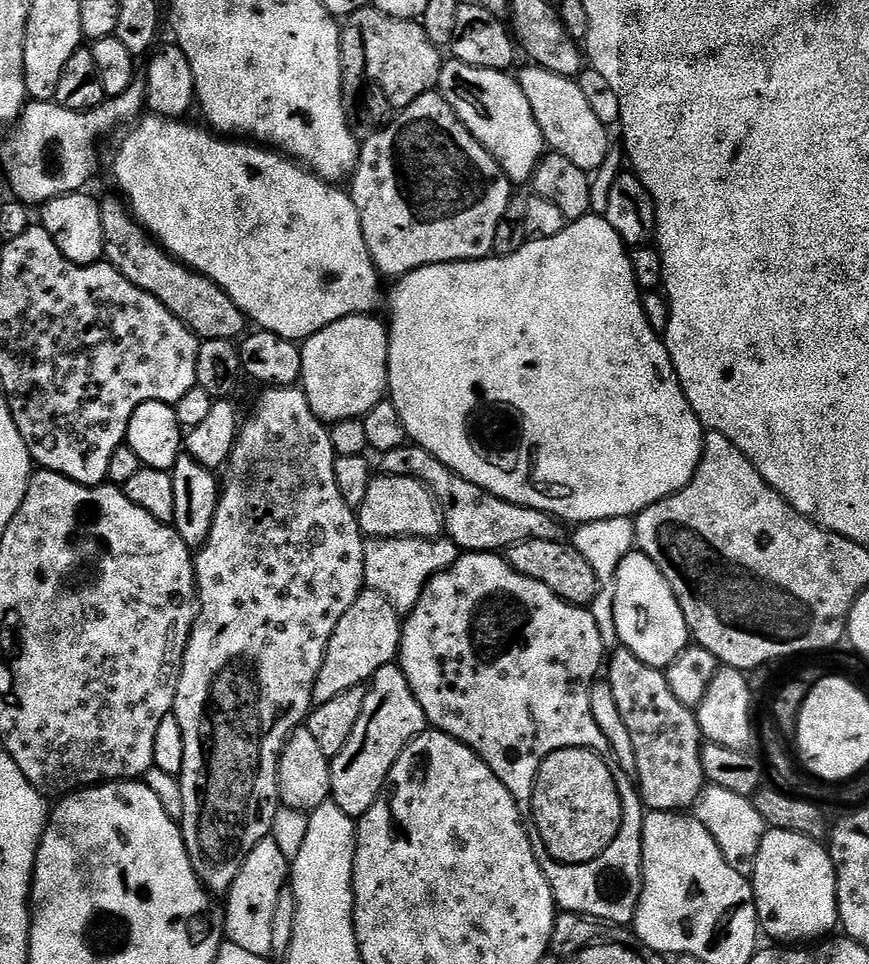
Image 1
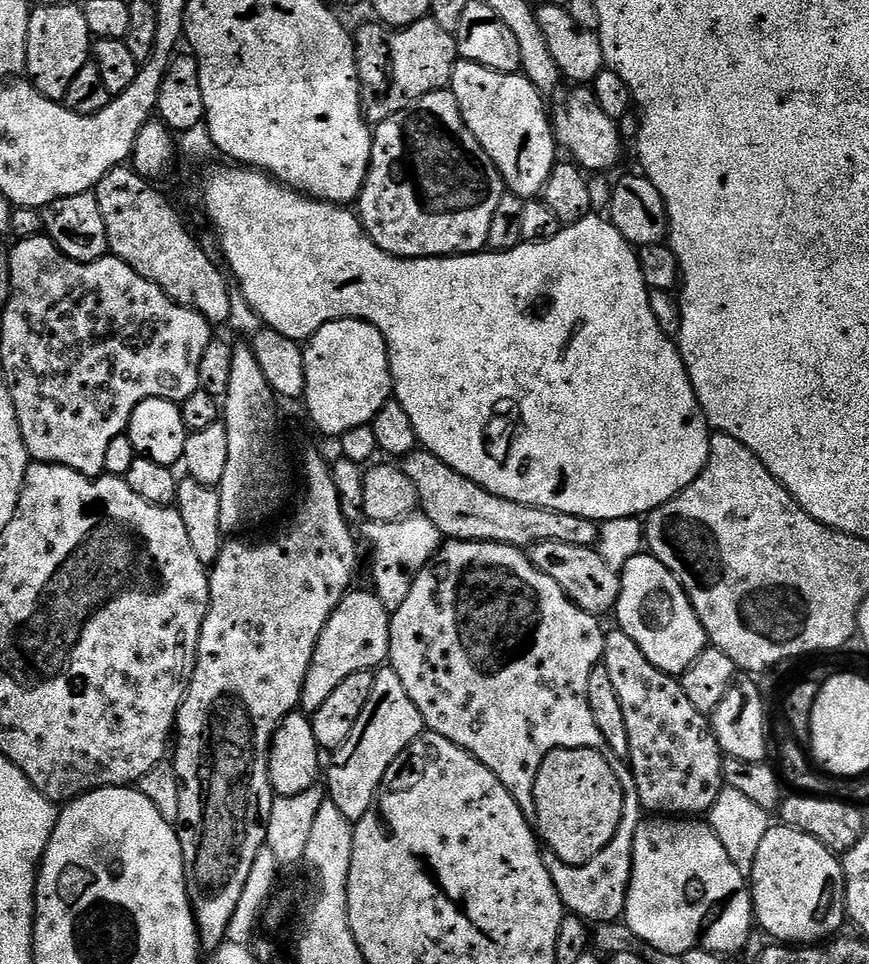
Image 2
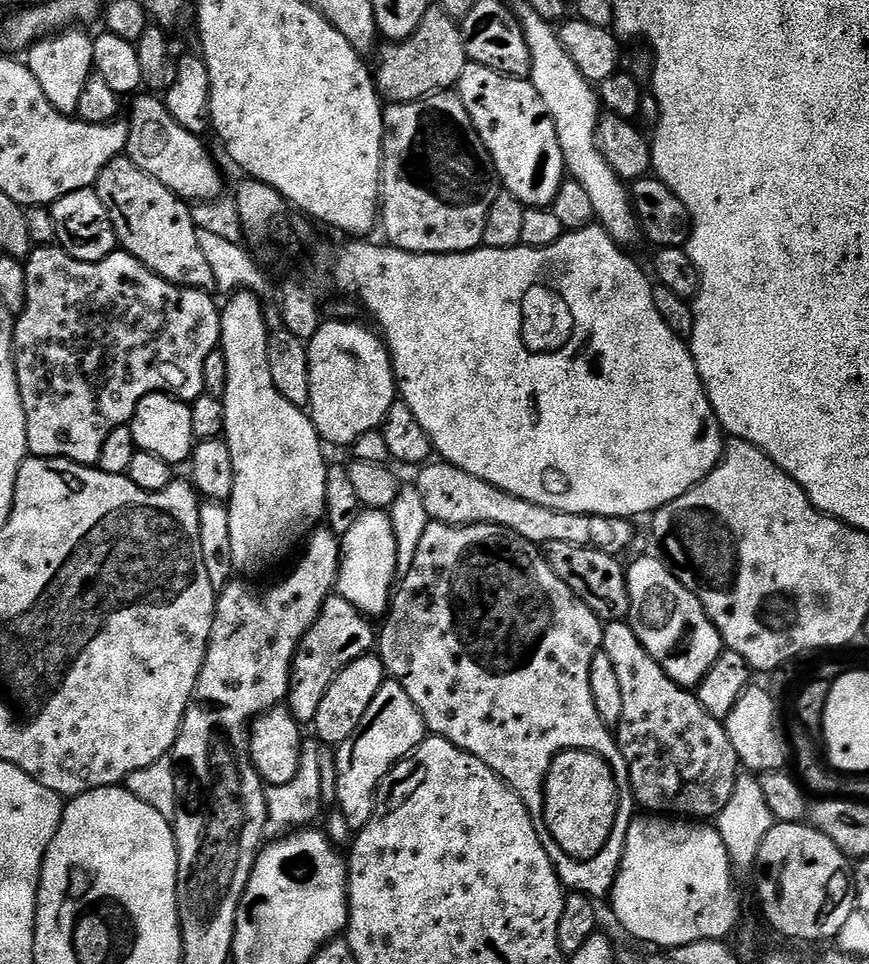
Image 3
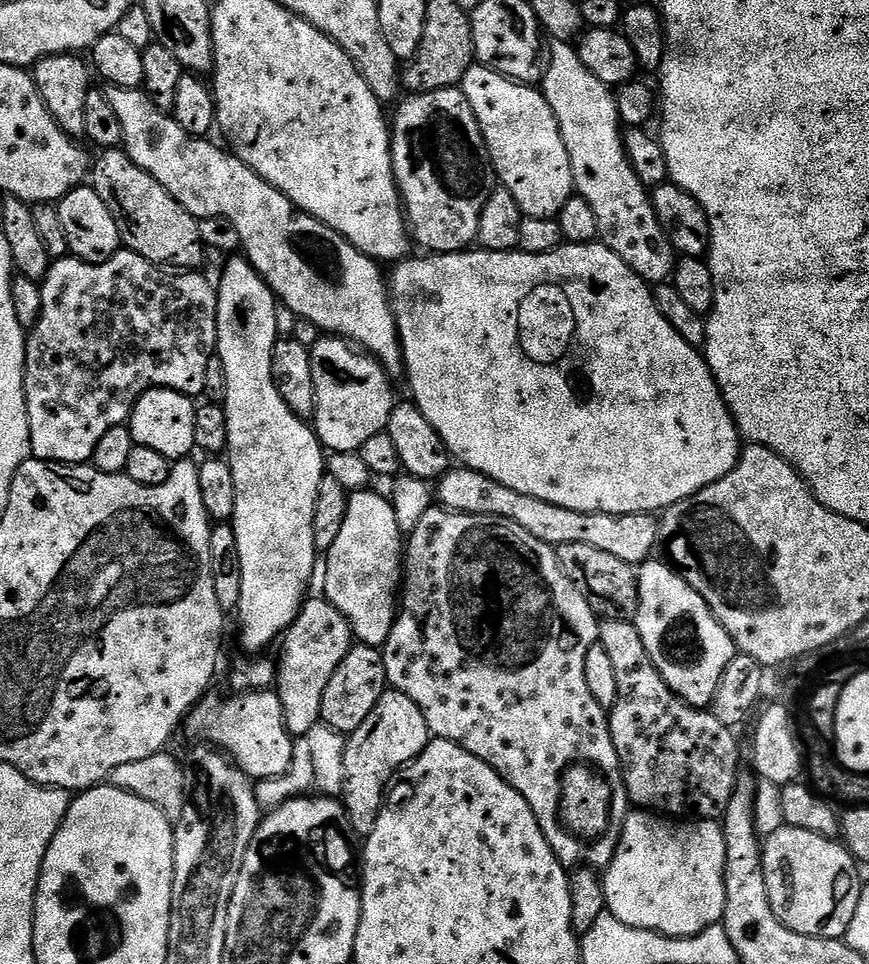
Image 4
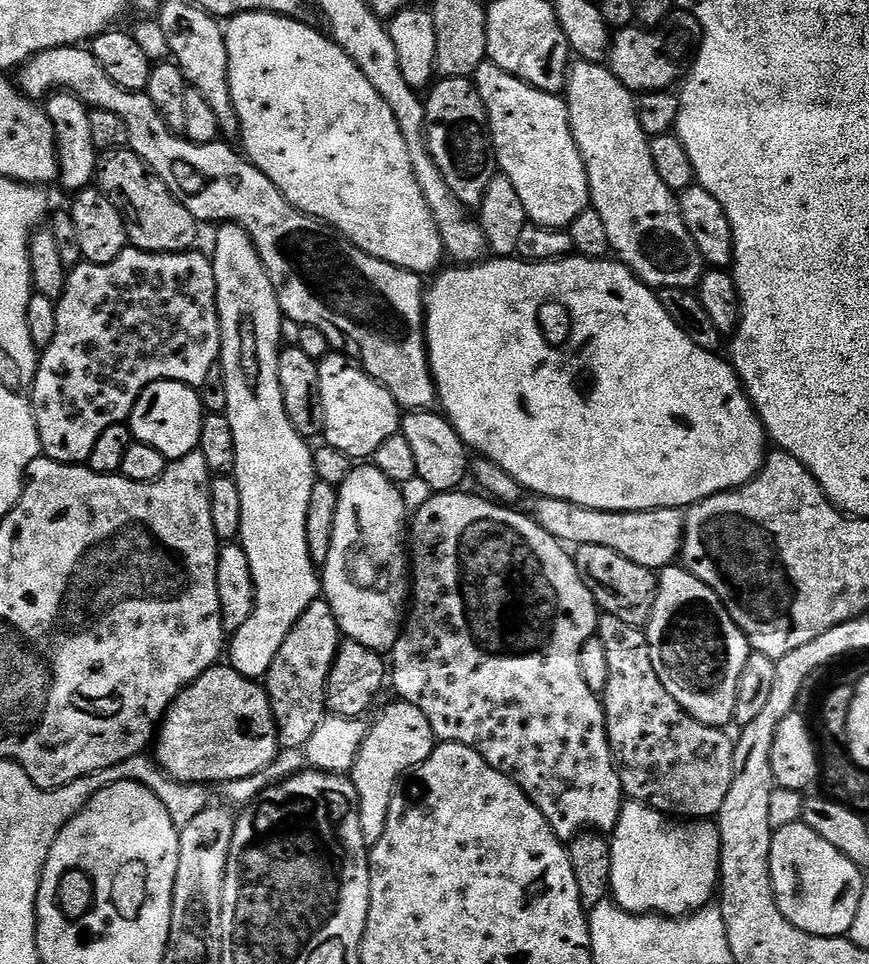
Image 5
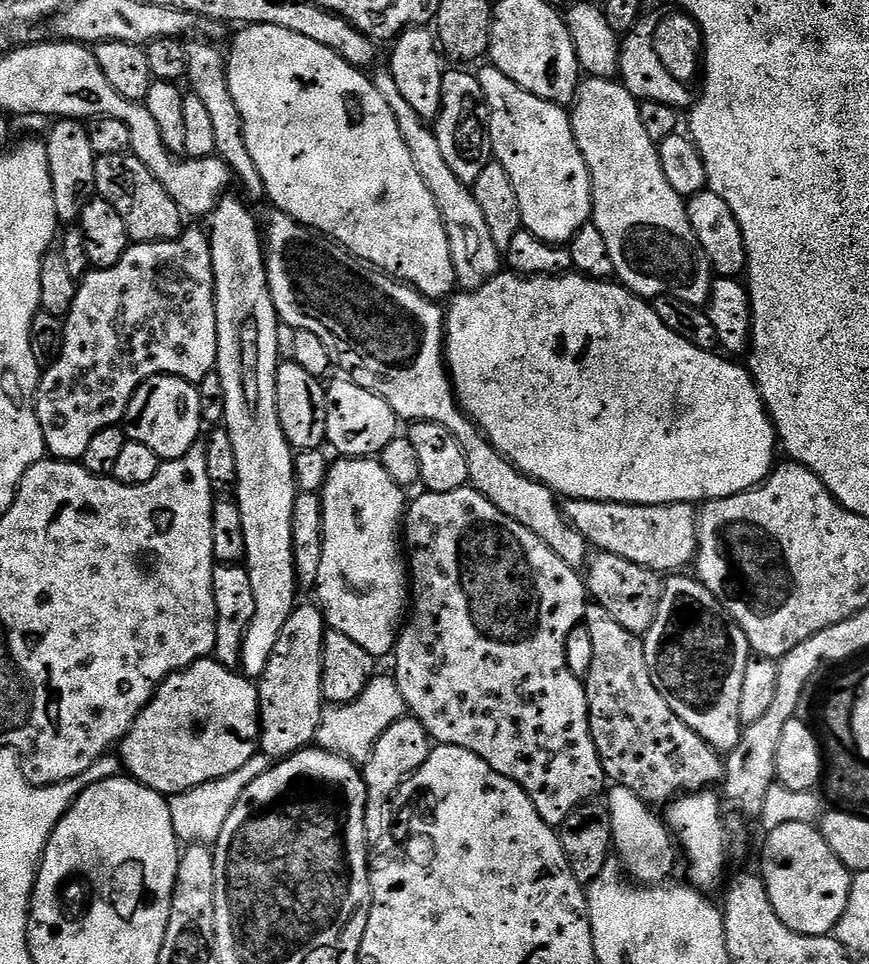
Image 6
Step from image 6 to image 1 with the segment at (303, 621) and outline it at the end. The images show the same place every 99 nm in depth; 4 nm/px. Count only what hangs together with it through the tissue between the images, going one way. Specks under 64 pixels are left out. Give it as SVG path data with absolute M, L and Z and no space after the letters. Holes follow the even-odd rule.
M371 590L361 592L354 606L342 614L342 622L338 622L338 630L334 630L330 646L326 646L326 658L322 658L322 670L318 670L318 678L314 682L313 705L330 702L337 694L359 684L367 685L382 666L393 663L400 655L401 627L401 613L396 612L382 594Z

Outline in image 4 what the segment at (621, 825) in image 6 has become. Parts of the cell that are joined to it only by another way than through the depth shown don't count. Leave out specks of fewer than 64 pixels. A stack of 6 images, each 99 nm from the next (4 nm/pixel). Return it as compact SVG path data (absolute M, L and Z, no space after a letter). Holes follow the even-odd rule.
M647 810L629 811L622 826L616 856L608 864L602 881L607 911L642 930L654 930L667 936L693 936L720 924L726 910L726 842L724 829L715 820L684 818L677 822Z

